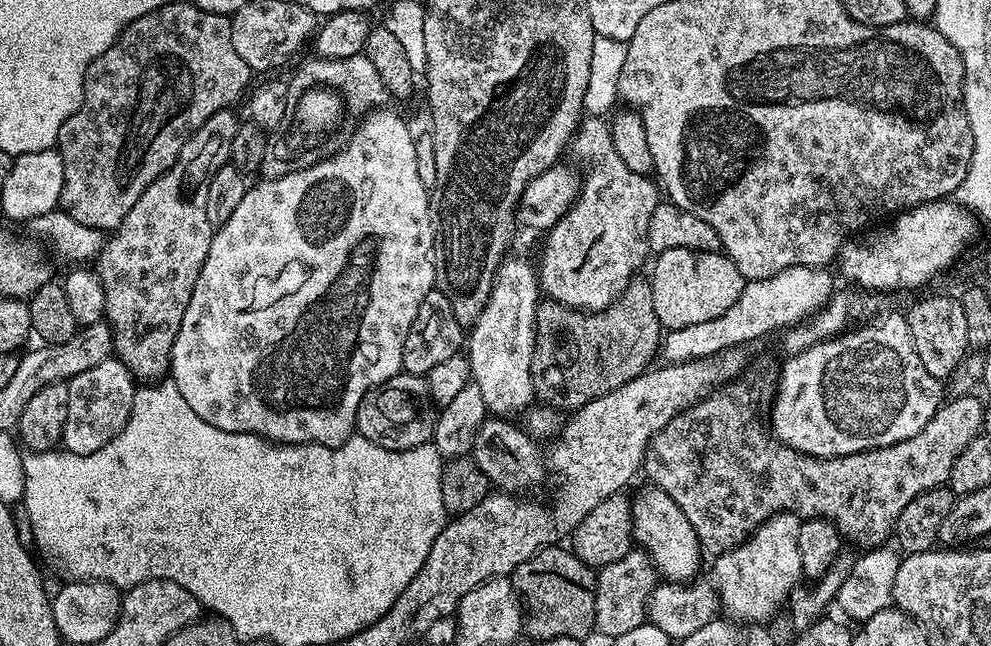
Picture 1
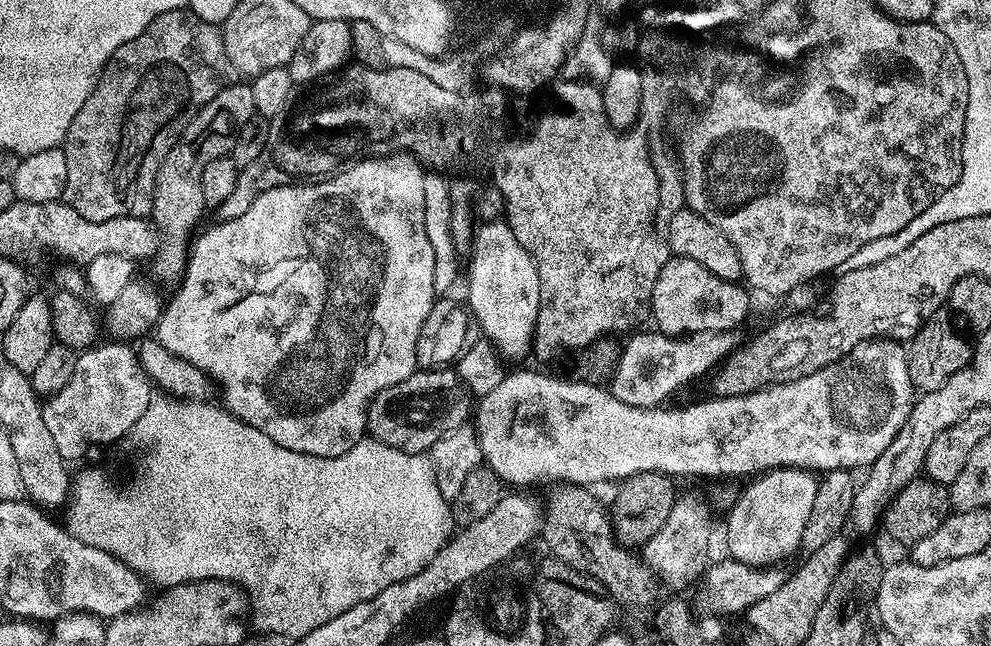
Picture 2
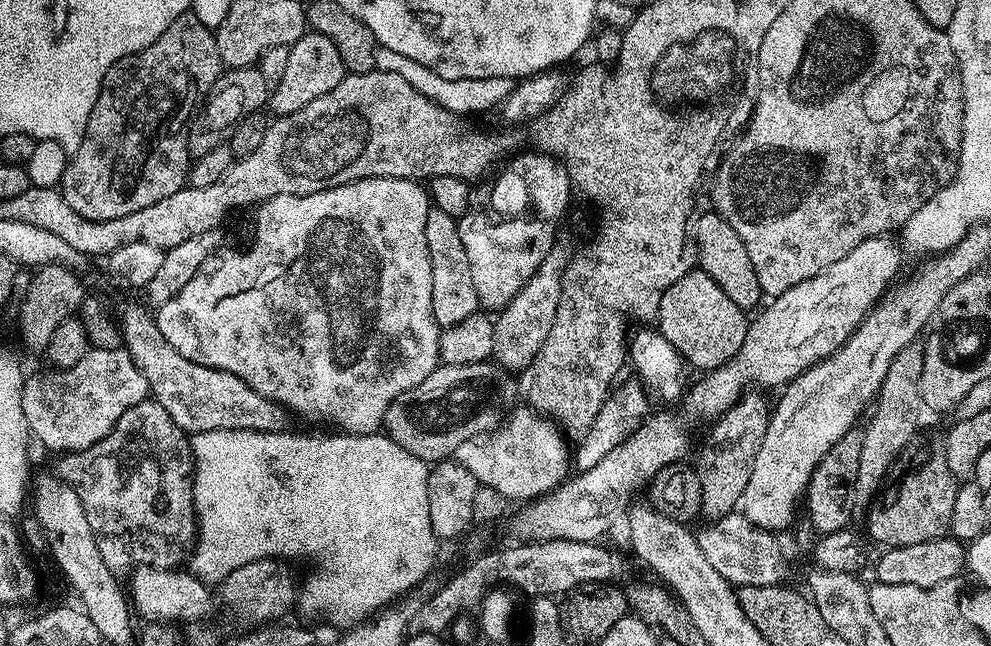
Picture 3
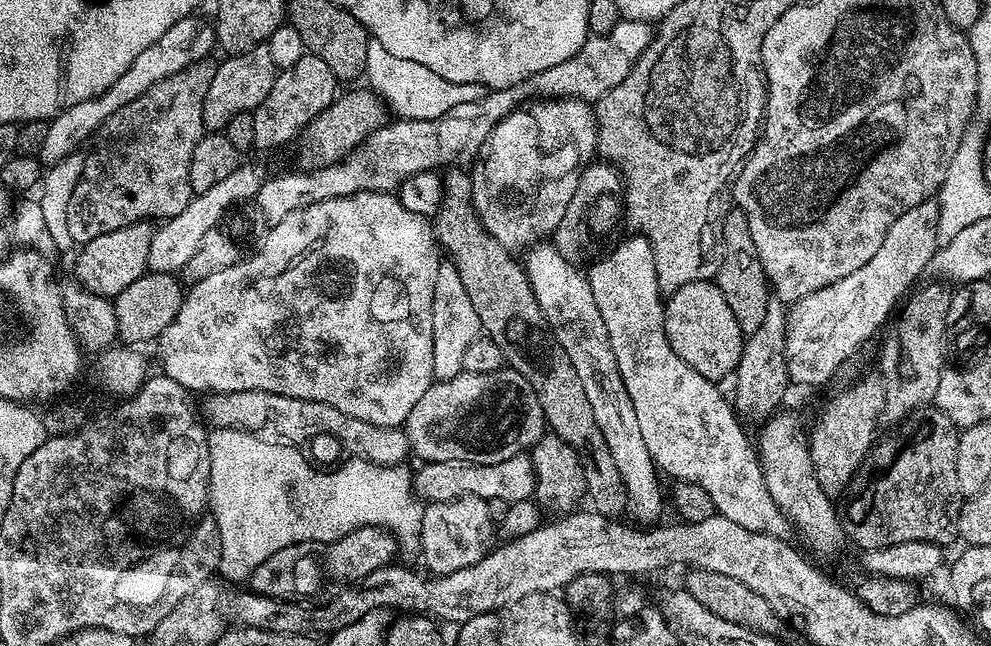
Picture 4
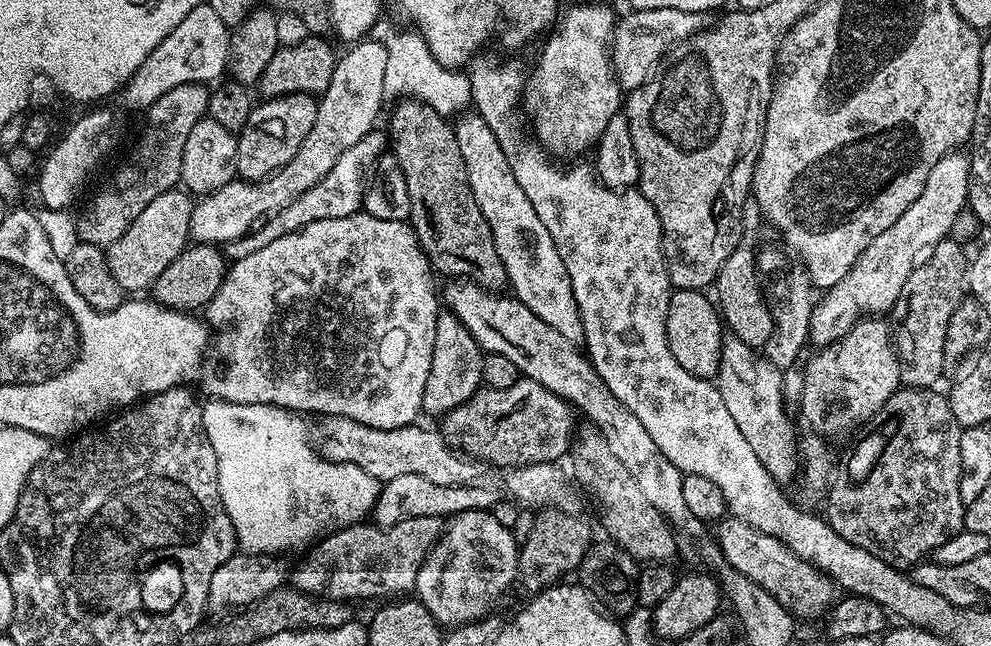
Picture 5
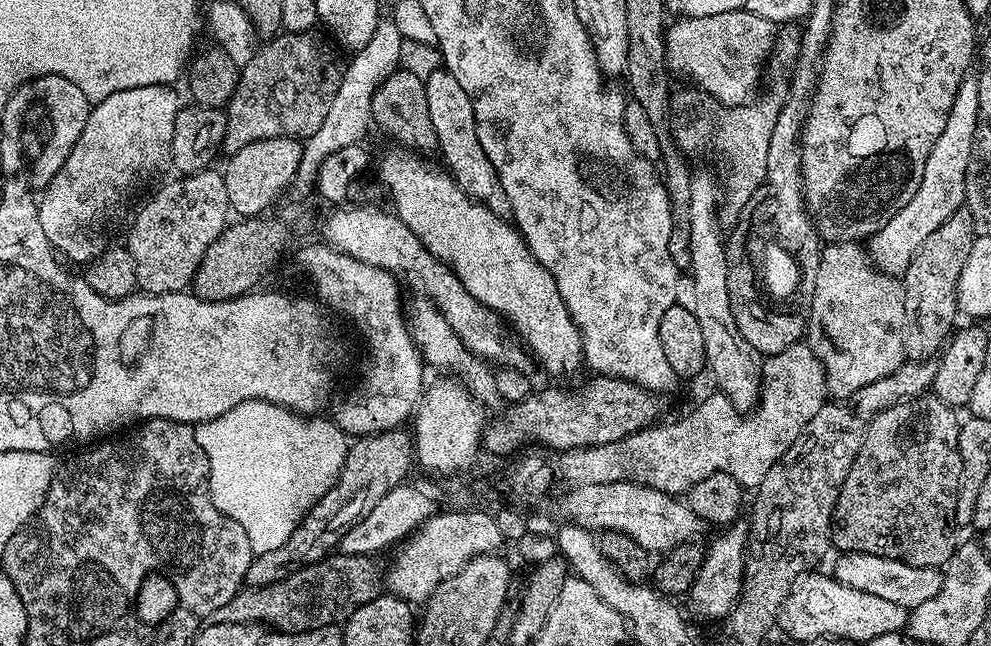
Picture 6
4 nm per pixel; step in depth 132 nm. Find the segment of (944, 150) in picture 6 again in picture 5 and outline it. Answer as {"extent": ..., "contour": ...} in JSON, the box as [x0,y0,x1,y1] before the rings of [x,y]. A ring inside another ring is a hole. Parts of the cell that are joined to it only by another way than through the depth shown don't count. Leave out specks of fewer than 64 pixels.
{"extent":[808,151,970,346],"contour":[[[963,151],[947,152],[930,170],[930,178],[926,178],[926,186],[922,186],[922,194],[906,206],[906,210],[890,226],[890,230],[882,230],[866,250],[854,262],[850,274],[842,278],[842,282],[827,289],[817,299],[812,309],[810,330],[808,335],[811,343],[816,346],[833,344],[842,338],[856,325],[861,318],[872,318],[877,314],[893,311],[898,298],[902,294],[902,286],[906,286],[906,278],[915,270],[918,261],[939,240],[951,233],[954,222],[965,211],[970,187],[970,160]]]}

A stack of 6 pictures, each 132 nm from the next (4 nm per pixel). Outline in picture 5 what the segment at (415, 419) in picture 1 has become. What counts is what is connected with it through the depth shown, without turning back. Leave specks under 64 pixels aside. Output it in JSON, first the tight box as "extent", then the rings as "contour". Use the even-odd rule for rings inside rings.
{"extent":[442,378,578,470],"contour":[[[521,378],[514,382],[514,386],[481,387],[470,399],[462,402],[462,406],[444,413],[442,435],[456,451],[501,470],[528,464],[555,465],[563,456],[565,459],[569,455],[572,437],[578,427],[575,419],[574,409],[568,401],[538,382]]]}

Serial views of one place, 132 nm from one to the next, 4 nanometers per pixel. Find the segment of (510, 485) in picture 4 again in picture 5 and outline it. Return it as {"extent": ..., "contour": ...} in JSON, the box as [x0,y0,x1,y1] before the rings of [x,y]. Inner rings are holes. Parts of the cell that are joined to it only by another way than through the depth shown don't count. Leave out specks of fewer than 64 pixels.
{"extent":[374,474,498,528],"contour":[[[402,474],[398,478],[390,478],[381,487],[374,509],[374,520],[379,527],[389,528],[406,518],[422,518],[423,516],[451,518],[466,510],[491,509],[497,499],[498,493],[492,488],[487,488],[484,482],[447,488],[438,486],[438,482],[429,482],[427,478],[421,478],[419,474]]]}

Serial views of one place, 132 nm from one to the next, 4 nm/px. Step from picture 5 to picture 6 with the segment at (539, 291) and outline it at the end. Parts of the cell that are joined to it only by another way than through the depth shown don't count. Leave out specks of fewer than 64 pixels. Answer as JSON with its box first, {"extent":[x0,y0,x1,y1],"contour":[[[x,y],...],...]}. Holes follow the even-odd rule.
{"extent":[424,66,508,213],"contour":[[[443,66],[426,77],[424,89],[426,107],[430,109],[430,123],[434,125],[436,147],[443,167],[452,173],[457,186],[466,195],[480,201],[492,212],[507,213],[508,199],[502,190],[498,174],[490,158],[486,158],[486,150],[482,150],[478,142],[478,130],[474,122],[474,106],[470,102],[470,94],[462,90],[458,78],[454,78],[454,74],[450,74]]]}

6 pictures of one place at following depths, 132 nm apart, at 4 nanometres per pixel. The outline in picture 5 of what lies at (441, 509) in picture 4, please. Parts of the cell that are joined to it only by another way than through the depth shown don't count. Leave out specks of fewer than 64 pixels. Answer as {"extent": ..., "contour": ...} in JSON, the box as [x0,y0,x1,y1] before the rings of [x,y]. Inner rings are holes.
{"extent":[414,508,520,630],"contour":[[[475,508],[459,512],[443,525],[440,538],[430,550],[426,562],[422,562],[422,570],[418,570],[418,578],[414,589],[415,599],[426,606],[426,610],[441,629],[451,630],[464,624],[482,620],[493,611],[492,603],[518,580],[516,567],[520,561],[518,536],[513,529],[502,526],[498,518],[494,518],[491,510]]]}

